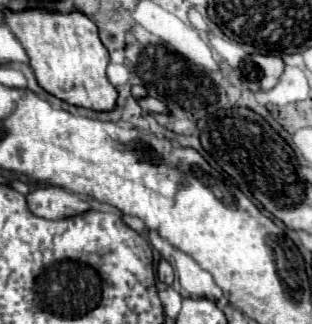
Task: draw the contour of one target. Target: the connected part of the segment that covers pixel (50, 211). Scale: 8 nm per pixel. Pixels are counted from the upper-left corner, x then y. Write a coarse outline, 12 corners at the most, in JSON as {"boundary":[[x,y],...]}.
{"boundary":[[36,187],[26,201],[44,219],[66,219],[92,209],[62,187]]}

